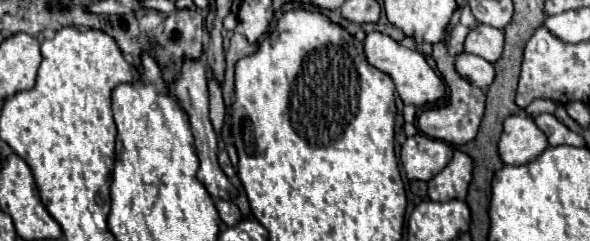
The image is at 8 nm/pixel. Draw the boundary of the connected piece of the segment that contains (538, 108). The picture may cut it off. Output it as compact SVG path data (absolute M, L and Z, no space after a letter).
M536 99L536 101L532 101L532 103L526 107L526 113L528 113L530 117L538 117L538 115L542 115L542 113L554 113L554 109L556 109L556 103L554 103L554 101Z

